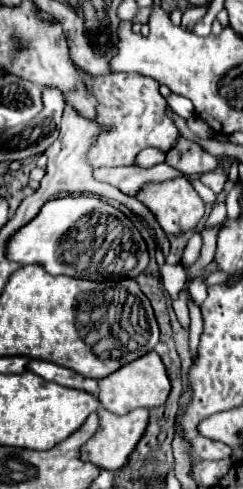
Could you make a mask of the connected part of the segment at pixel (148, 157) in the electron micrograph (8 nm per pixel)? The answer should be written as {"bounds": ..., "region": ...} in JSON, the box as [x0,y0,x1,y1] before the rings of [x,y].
{"bounds":[135,149,165,167],"region":[[[145,149],[143,155],[137,155],[135,165],[137,167],[153,167],[153,165],[163,163],[163,161],[165,161],[163,151],[159,151],[159,149]]]}

